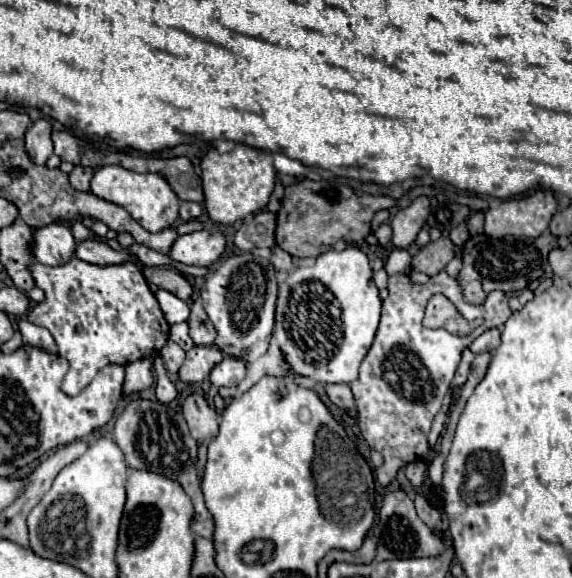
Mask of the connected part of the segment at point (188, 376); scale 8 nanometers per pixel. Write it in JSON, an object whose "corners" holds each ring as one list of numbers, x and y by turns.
{"corners":[[194,346,186,352,178,376,186,384,198,384,208,378,212,366,218,364,220,360,222,360,222,352,217,346]]}

